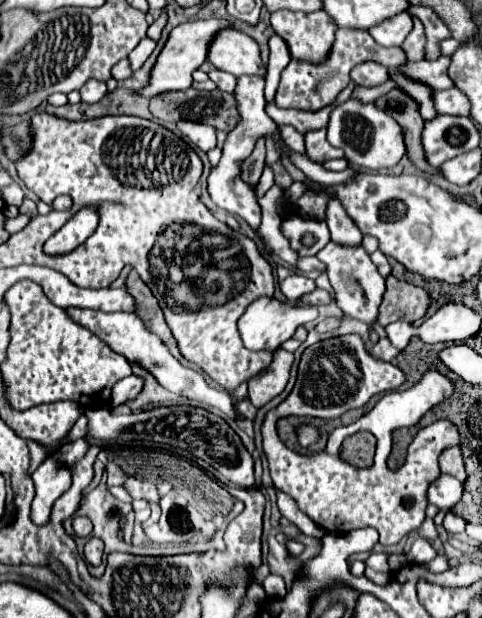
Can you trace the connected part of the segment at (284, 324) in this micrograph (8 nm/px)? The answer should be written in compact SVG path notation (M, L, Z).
M256 299L254 303L250 303L250 307L244 311L244 315L238 319L238 331L242 337L242 343L246 349L250 351L276 351L284 341L288 341L296 327L300 327L302 323L314 321L318 317L318 309L316 307L292 307L292 305L284 305L278 299Z

